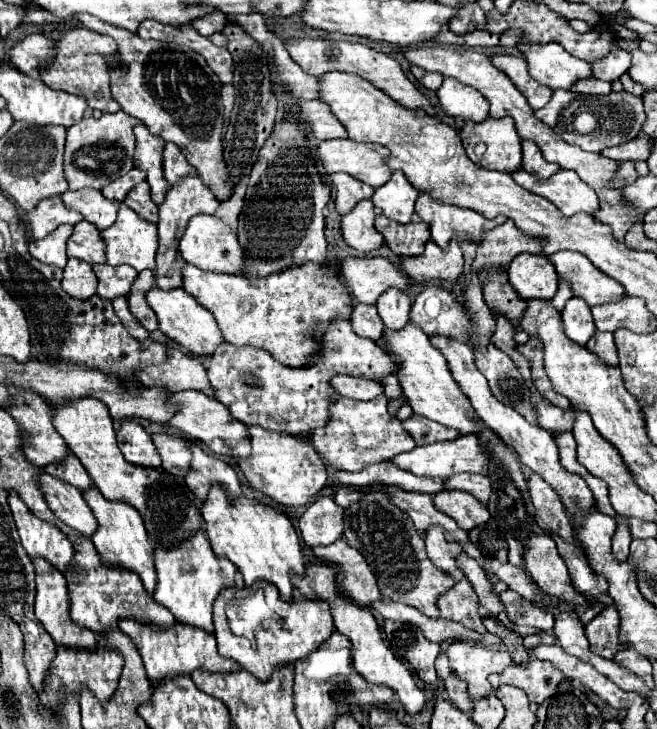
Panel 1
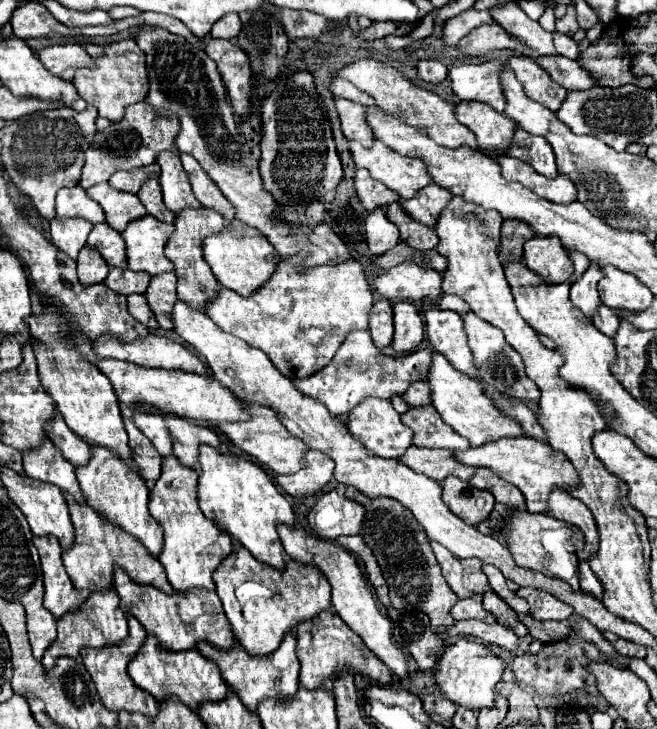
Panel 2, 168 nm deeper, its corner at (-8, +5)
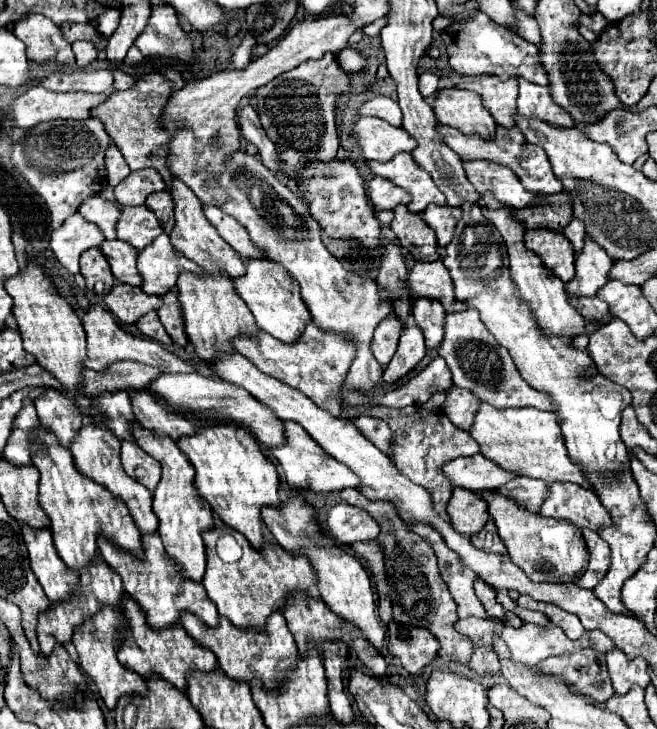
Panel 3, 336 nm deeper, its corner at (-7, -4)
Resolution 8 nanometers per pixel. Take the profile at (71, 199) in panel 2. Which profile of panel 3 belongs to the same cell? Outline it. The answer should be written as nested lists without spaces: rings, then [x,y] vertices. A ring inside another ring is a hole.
[[[89,196],[81,206],[79,212],[91,220],[93,224],[97,224],[107,240],[115,240],[117,238],[117,222],[121,216],[121,204],[119,202],[109,202],[101,196]]]

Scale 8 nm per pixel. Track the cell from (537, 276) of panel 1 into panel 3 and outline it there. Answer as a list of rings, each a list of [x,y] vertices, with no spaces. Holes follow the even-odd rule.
[[[547,228],[527,230],[525,244],[543,260],[543,264],[555,276],[559,276],[563,282],[571,280],[571,276],[575,274],[575,250],[573,244],[561,232]]]

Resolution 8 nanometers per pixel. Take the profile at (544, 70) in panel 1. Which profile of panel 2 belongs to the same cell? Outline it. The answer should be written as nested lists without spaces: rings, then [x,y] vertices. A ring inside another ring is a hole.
[[[506,3],[506,5],[494,7],[494,9],[490,9],[490,13],[500,27],[504,27],[512,37],[516,37],[528,49],[536,51],[538,57],[556,55],[552,33],[544,31],[538,25],[538,21],[528,19],[518,3]]]

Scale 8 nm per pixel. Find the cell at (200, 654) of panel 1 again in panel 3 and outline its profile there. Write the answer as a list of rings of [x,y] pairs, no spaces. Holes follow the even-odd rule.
[[[157,532],[143,534],[141,544],[143,544],[145,556],[137,558],[137,556],[131,556],[131,552],[123,552],[121,548],[115,548],[115,544],[111,544],[109,540],[103,540],[103,536],[99,536],[99,554],[105,558],[105,562],[115,572],[119,572],[119,576],[123,578],[125,592],[133,600],[137,600],[141,604],[141,608],[143,608],[143,612],[147,616],[147,622],[153,628],[163,630],[163,628],[167,628],[171,624],[177,624],[179,616],[181,616],[181,610],[187,610],[187,612],[199,616],[207,626],[211,626],[211,628],[217,626],[219,612],[217,612],[215,604],[209,600],[203,584],[187,580],[181,574],[181,566],[175,564],[165,554],[165,548],[163,548],[163,542],[161,542],[159,534]]]

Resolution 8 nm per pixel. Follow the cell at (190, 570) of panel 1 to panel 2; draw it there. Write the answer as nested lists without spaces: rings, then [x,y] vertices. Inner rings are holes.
[[[172,457],[168,459],[168,463],[162,463],[162,475],[150,491],[150,513],[164,529],[164,547],[158,561],[164,565],[166,577],[178,593],[188,593],[192,589],[214,591],[216,587],[212,575],[232,553],[232,539],[200,511],[196,487],[198,475],[194,471],[188,471],[188,467],[180,467],[180,463],[176,463],[176,457]]]

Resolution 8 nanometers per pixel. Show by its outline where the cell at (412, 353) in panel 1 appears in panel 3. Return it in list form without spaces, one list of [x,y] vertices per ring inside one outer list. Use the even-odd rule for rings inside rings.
[[[483,402],[469,434],[481,446],[481,454],[505,470],[511,470],[529,478],[541,478],[547,484],[573,482],[591,490],[593,486],[585,478],[583,470],[567,456],[559,420],[561,418],[553,412],[543,412],[535,408],[497,410],[497,408],[491,408],[491,404]]]

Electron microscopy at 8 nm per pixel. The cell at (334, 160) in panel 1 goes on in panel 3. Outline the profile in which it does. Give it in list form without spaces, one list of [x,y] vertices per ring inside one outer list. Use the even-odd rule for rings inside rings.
[[[399,154],[391,162],[385,162],[385,164],[369,162],[369,168],[375,176],[383,176],[391,180],[393,184],[401,186],[413,196],[411,204],[407,206],[411,212],[419,214],[429,204],[437,204],[437,206],[447,204],[443,192],[435,186],[431,176],[423,168],[419,168],[419,164],[411,158],[411,154]]]

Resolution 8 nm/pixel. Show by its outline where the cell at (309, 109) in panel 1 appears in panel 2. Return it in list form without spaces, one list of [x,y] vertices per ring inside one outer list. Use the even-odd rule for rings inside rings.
[[[336,97],[334,103],[336,103],[336,111],[340,115],[340,121],[342,121],[344,137],[356,139],[364,147],[368,143],[374,143],[372,131],[368,131],[368,125],[364,121],[364,105],[358,105],[358,103],[354,103],[350,99],[342,99],[342,97]]]

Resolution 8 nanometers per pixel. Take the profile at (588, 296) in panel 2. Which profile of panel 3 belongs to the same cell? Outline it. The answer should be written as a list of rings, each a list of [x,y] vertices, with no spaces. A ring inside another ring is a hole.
[[[585,234],[583,250],[579,252],[575,260],[575,276],[565,284],[567,294],[571,296],[595,296],[603,284],[609,280],[609,270],[613,266],[613,260],[607,256],[607,252],[595,244],[595,240]]]

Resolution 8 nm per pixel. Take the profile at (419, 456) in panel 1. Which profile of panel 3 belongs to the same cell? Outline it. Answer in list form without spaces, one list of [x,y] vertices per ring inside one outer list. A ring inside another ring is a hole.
[[[555,482],[549,486],[549,498],[541,508],[541,516],[567,520],[577,528],[601,530],[611,524],[607,508],[603,508],[599,496],[577,484]]]

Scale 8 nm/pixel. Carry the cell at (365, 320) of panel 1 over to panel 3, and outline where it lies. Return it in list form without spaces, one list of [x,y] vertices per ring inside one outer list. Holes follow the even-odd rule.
[[[393,314],[387,316],[375,328],[375,334],[373,334],[373,340],[371,340],[371,350],[373,350],[373,356],[377,358],[379,364],[387,366],[391,362],[391,358],[397,350],[397,344],[399,344],[401,330],[403,330],[403,324]]]

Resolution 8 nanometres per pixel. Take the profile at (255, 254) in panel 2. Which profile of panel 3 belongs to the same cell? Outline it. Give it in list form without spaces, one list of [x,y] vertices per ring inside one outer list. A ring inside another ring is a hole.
[[[245,260],[245,268],[247,274],[235,278],[235,290],[253,312],[259,328],[283,344],[297,342],[305,326],[311,322],[311,314],[299,294],[299,284],[281,264],[273,260]]]

